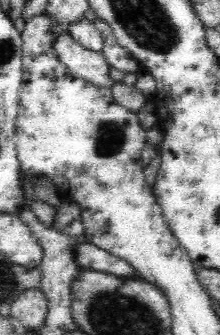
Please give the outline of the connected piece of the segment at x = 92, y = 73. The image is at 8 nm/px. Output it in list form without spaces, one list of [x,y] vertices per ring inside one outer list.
[[[61,26],[57,31],[56,39],[53,39],[53,50],[73,75],[98,87],[108,89],[113,86],[113,81],[107,76],[110,65],[102,52],[89,51],[89,48],[79,45],[71,37],[67,26]]]

